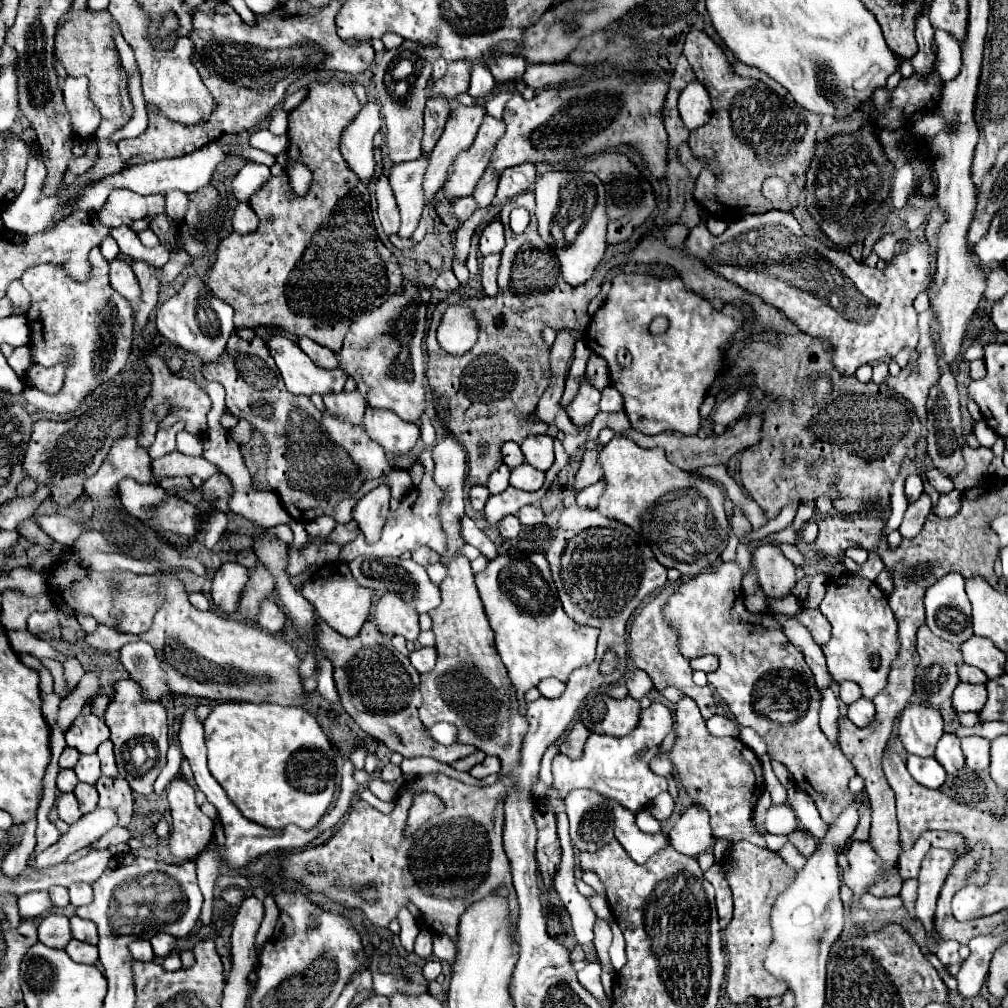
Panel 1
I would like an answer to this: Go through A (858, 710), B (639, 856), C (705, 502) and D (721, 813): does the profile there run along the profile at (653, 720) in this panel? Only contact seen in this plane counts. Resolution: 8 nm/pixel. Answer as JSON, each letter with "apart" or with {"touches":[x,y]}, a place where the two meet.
{"A":"apart","B":{"touches":[622,805]},"C":"apart","D":{"touches":[673,720]}}

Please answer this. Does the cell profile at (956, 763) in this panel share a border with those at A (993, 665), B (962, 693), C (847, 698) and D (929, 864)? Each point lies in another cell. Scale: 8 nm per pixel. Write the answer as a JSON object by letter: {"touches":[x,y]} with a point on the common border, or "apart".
{"A":"apart","B":"apart","C":"apart","D":"apart"}

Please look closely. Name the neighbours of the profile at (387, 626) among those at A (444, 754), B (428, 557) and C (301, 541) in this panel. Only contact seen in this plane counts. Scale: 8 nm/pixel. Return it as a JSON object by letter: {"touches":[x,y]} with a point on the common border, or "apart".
{"A":{"touches":[378,629]},"B":"apart","C":"apart"}

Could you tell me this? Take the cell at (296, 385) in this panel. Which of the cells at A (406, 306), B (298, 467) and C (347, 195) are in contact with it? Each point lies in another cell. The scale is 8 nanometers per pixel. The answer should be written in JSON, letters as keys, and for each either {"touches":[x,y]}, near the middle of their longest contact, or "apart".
{"A":{"touches":[343,370]},"B":{"touches":[280,373]},"C":{"touches":[284,333]}}

